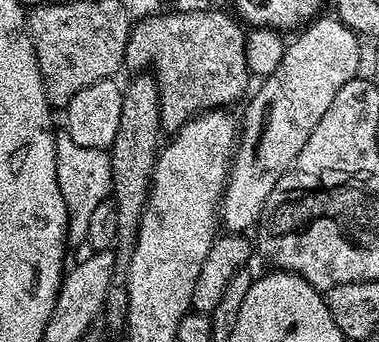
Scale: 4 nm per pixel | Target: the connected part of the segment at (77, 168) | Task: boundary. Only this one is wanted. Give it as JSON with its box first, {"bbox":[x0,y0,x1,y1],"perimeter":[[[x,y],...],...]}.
{"bbox":[55,131,111,246],"perimeter":[[[66,131],[55,133],[55,154],[57,155],[57,187],[61,187],[61,199],[67,208],[67,240],[72,246],[83,245],[89,235],[89,218],[101,202],[111,197],[111,155],[106,149],[81,147],[73,143],[71,134]]]}

